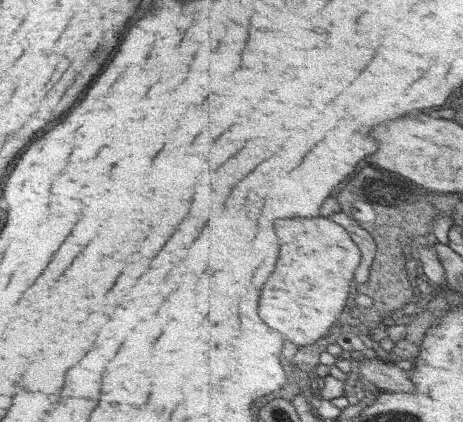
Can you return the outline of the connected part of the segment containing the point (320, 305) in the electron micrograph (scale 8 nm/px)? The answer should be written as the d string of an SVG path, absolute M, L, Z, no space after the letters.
M327 218L277 220L275 228L281 236L281 264L277 264L277 276L265 284L265 292L261 294L261 316L265 316L265 322L273 324L273 328L285 334L285 338L293 344L311 346L329 332L339 314L345 310L355 272L361 264L361 250L343 226Z

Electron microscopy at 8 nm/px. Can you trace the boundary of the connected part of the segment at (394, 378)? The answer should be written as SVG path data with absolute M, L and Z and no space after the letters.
M368 354L362 361L354 362L353 369L356 369L365 379L376 384L381 390L415 393L411 371L403 370L393 363L383 363L380 358Z

